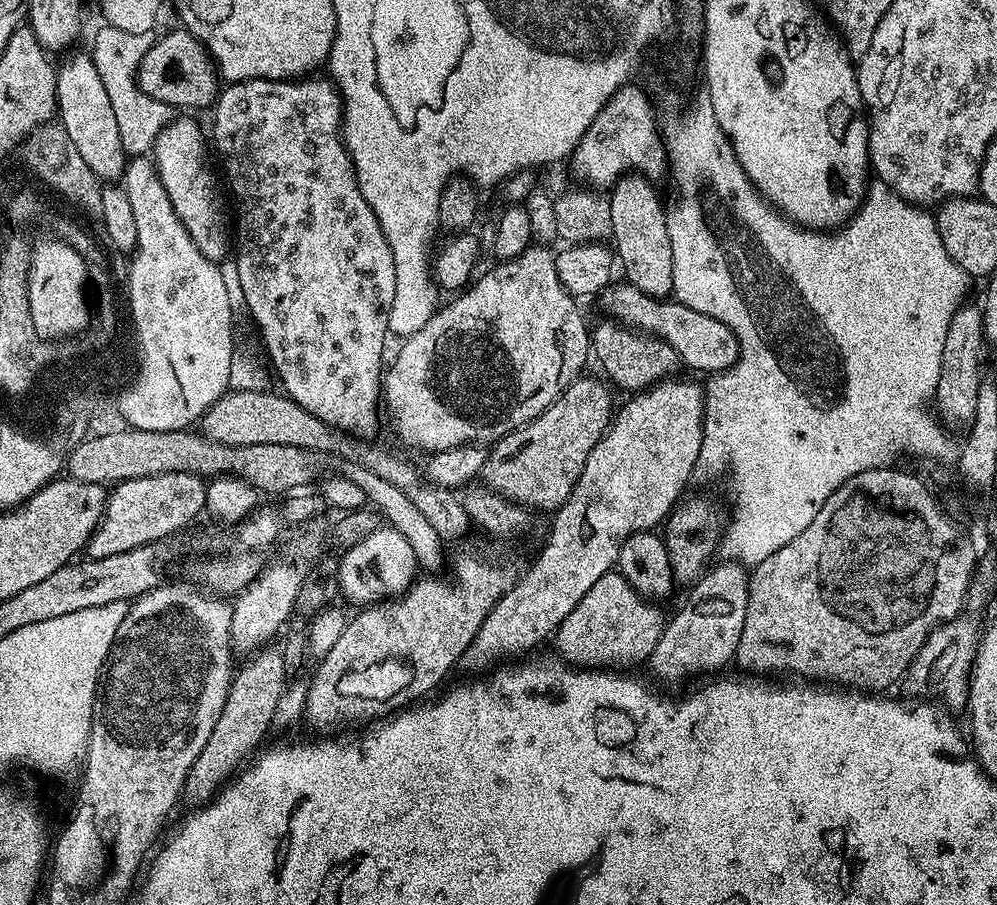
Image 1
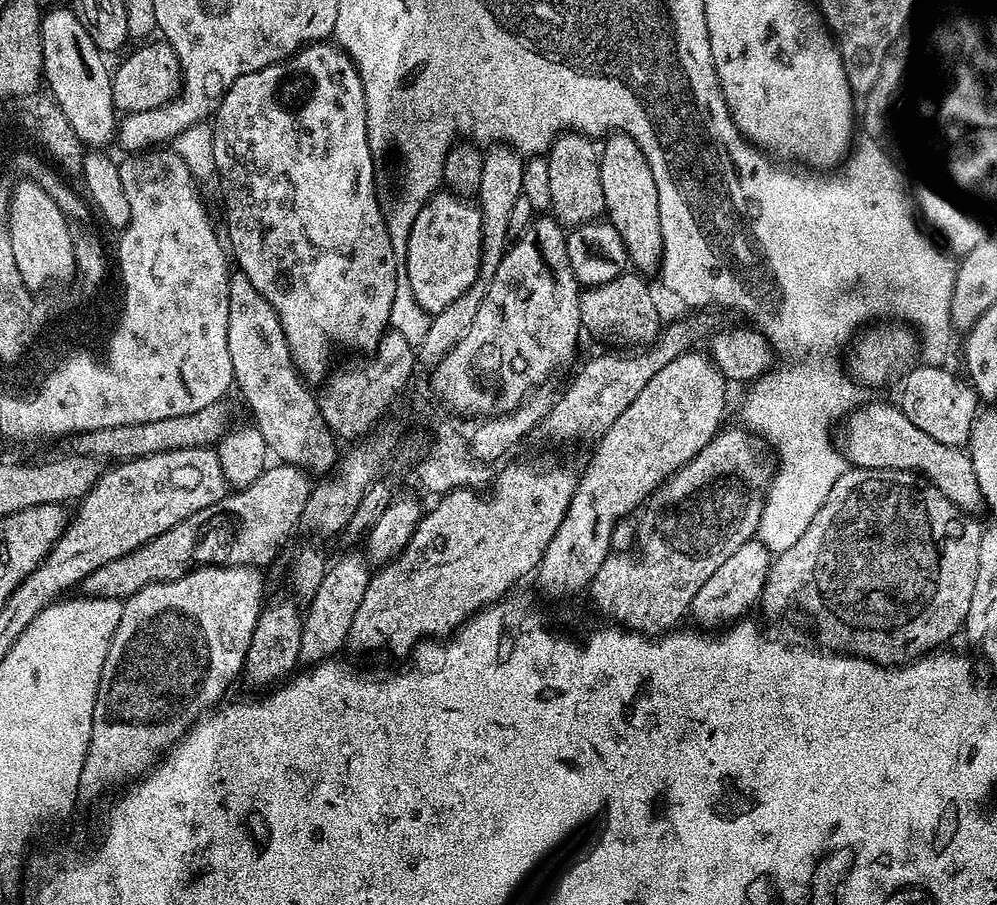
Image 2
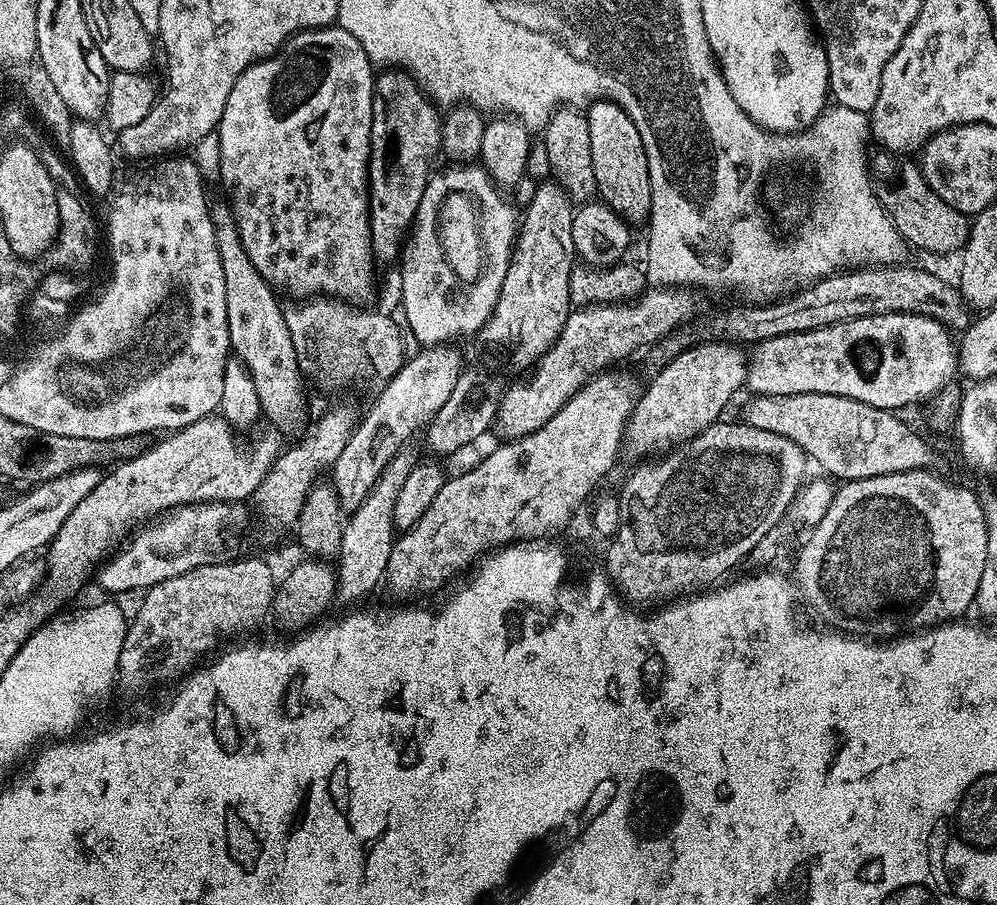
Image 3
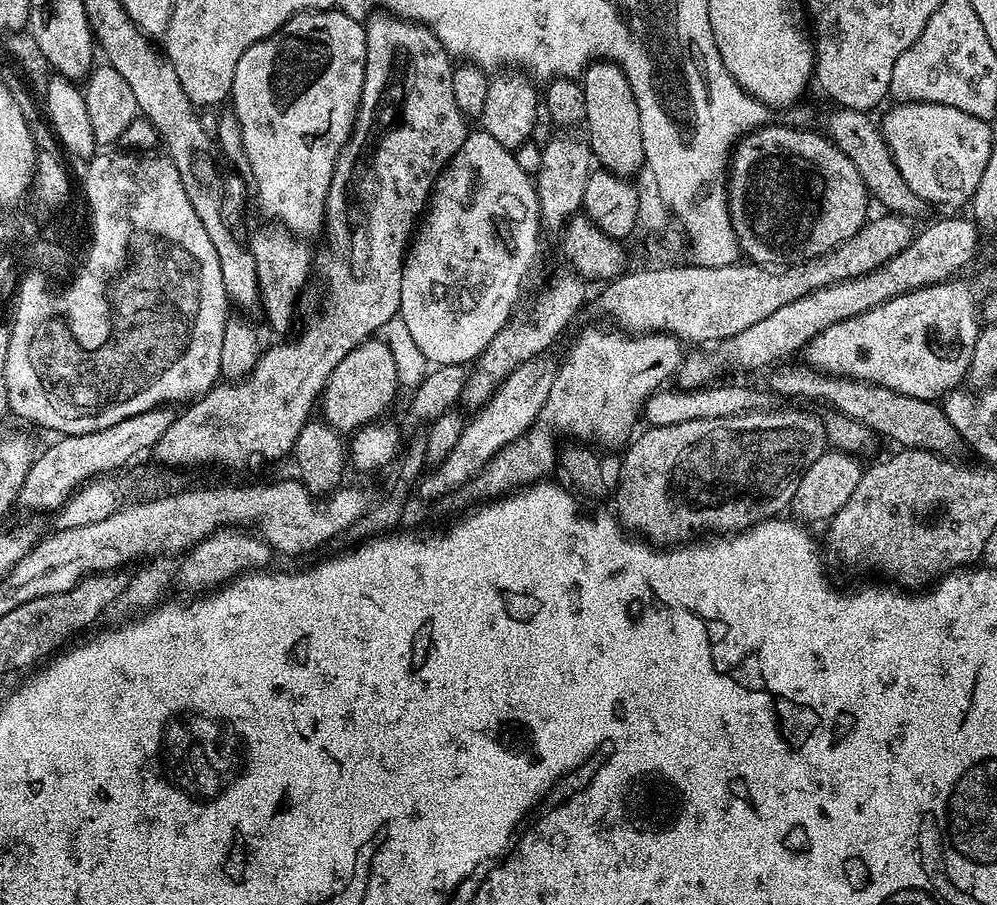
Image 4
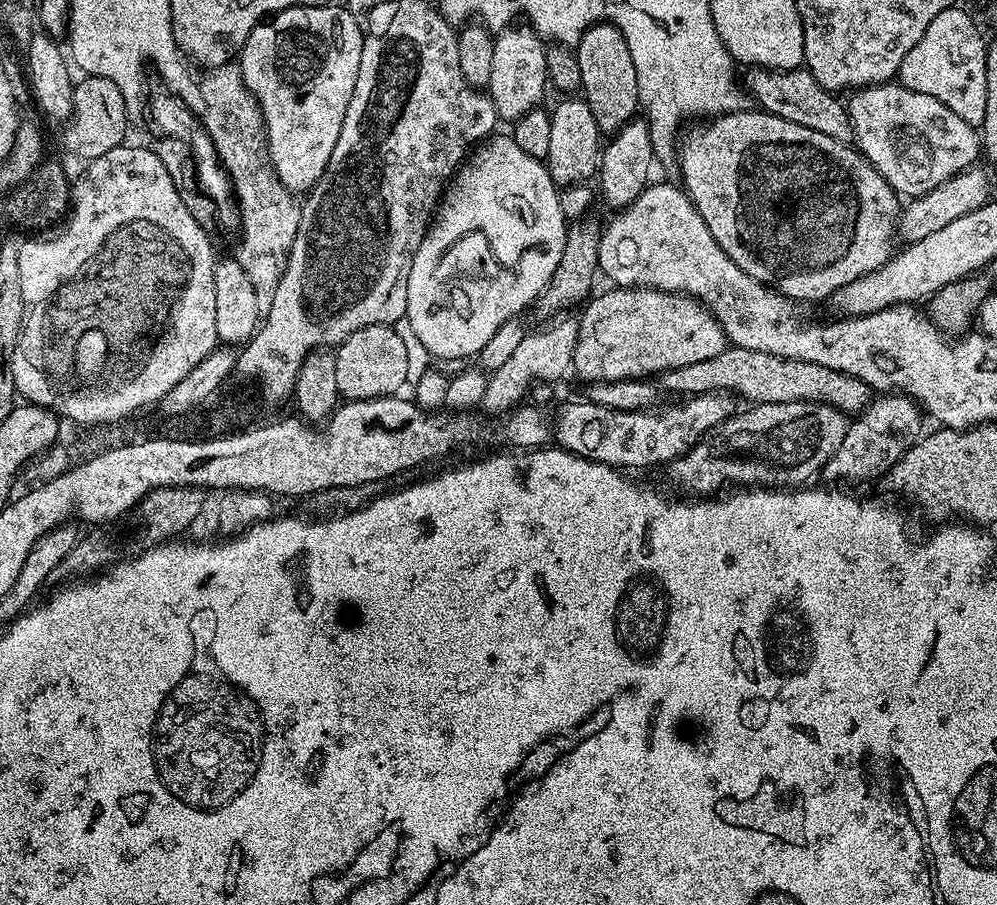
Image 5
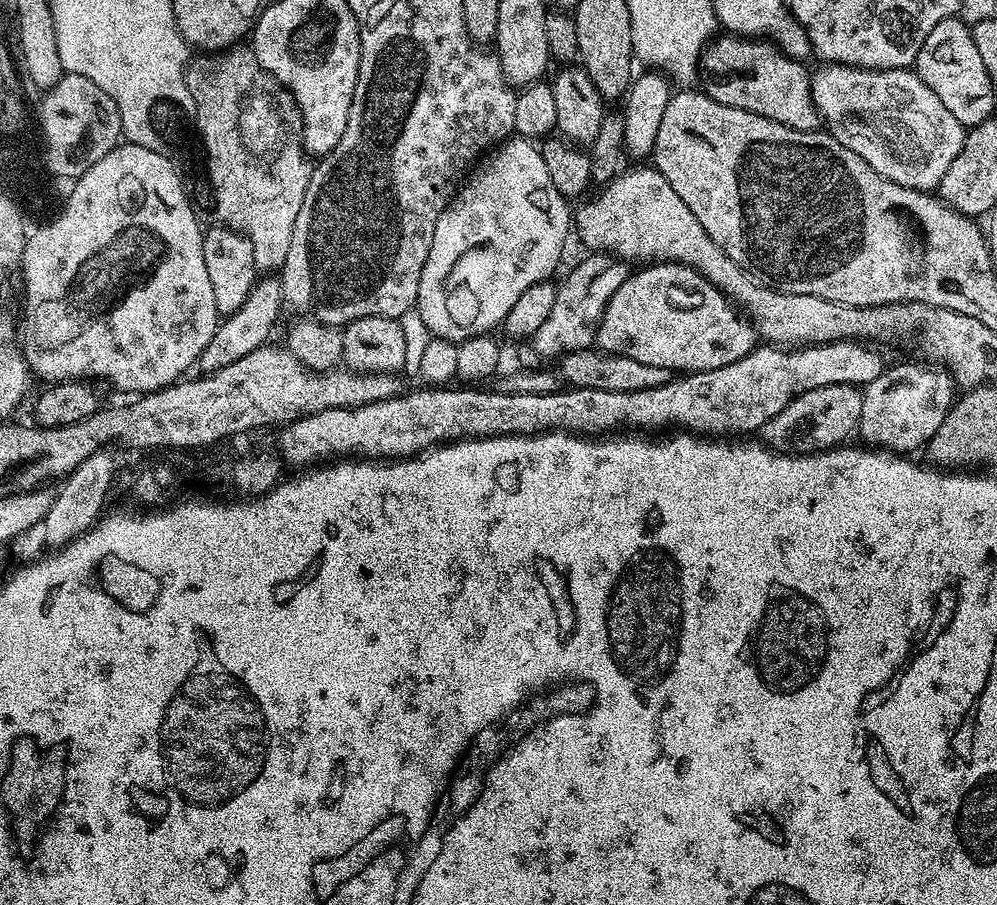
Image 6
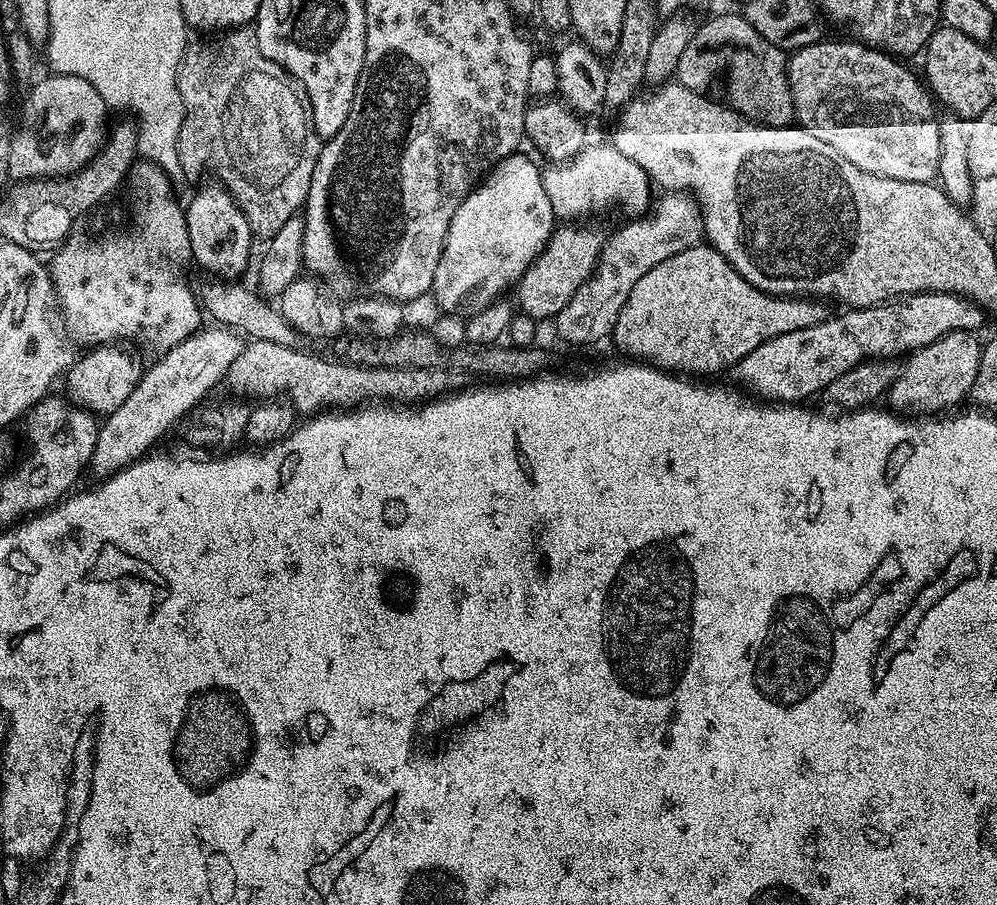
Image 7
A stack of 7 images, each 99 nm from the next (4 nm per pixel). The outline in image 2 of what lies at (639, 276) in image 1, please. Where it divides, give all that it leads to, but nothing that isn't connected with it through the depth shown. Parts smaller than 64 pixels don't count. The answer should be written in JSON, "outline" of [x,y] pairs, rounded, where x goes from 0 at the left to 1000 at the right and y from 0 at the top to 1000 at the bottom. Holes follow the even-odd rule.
{"outline":[[[621,144],[605,151],[602,168],[604,192],[604,219],[611,246],[624,262],[628,272],[630,291],[639,302],[654,303],[662,299],[664,283],[664,245],[660,245],[660,206],[656,206],[656,188],[648,179],[648,170],[629,146]]]}

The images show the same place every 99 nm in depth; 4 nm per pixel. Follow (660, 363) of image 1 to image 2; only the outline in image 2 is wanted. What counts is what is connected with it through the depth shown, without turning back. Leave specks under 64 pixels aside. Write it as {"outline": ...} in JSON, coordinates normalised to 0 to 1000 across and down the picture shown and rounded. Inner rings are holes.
{"outline":[[[631,298],[625,301],[620,307],[616,307],[607,314],[601,314],[595,318],[587,317],[582,325],[580,343],[582,344],[582,361],[587,368],[599,371],[602,376],[607,376],[610,382],[622,382],[618,380],[634,380],[630,382],[649,382],[663,369],[664,357],[662,358],[662,345],[658,341],[658,336],[654,333],[654,323],[650,319],[650,314],[645,304]]]}

